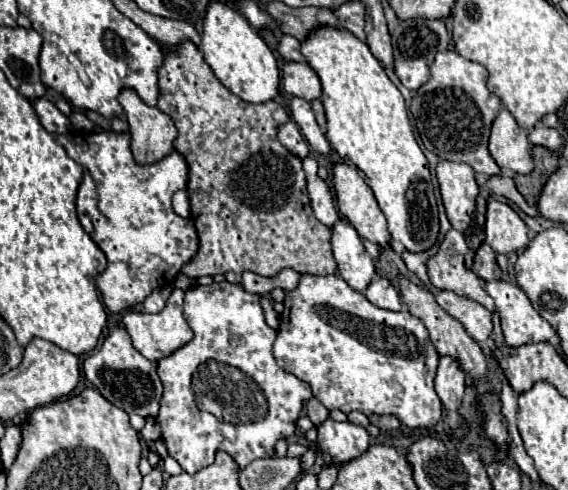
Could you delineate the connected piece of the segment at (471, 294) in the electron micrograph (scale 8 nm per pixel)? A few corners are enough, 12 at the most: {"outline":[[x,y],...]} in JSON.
{"outline":[[448,230],[426,262],[438,290],[496,312],[482,280],[464,266],[463,233]]}

